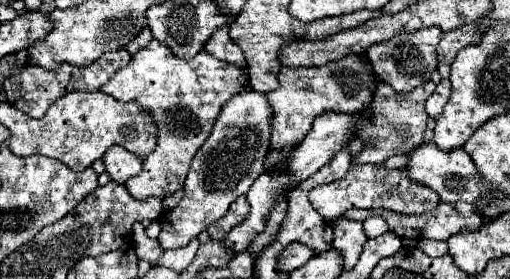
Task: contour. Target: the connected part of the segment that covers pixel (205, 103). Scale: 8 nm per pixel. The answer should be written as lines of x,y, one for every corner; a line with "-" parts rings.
151,39
145,49
137,51
129,65
119,69
109,83
101,87
103,93
115,97
117,101
137,101
143,105
159,127
157,149
143,159
143,171
125,183
129,195
137,201
145,201
149,197
165,199
179,191
187,177
191,159
211,135
221,107
233,95
241,93
247,83
247,65
219,61
207,51
197,53
191,61
183,61
155,39

